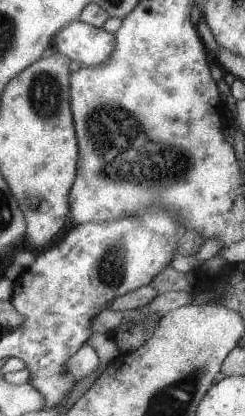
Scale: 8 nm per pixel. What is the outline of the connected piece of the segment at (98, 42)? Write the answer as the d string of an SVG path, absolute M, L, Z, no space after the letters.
M71 21L66 27L57 31L53 39L53 48L62 55L77 62L82 67L88 67L102 63L115 47L115 34L108 33L102 28L97 28L81 21Z

